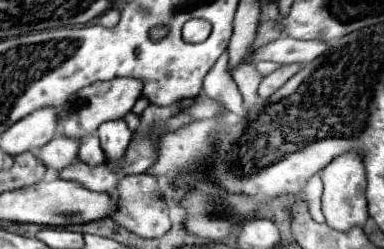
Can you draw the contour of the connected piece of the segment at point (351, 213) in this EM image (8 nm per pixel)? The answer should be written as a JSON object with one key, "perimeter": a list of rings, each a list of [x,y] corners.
{"perimeter":[[[344,154],[338,156],[328,168],[322,172],[324,182],[324,194],[322,194],[322,212],[326,216],[326,224],[332,230],[348,232],[354,226],[364,226],[368,220],[368,208],[366,208],[366,176],[364,176],[364,164],[358,154]]]}

